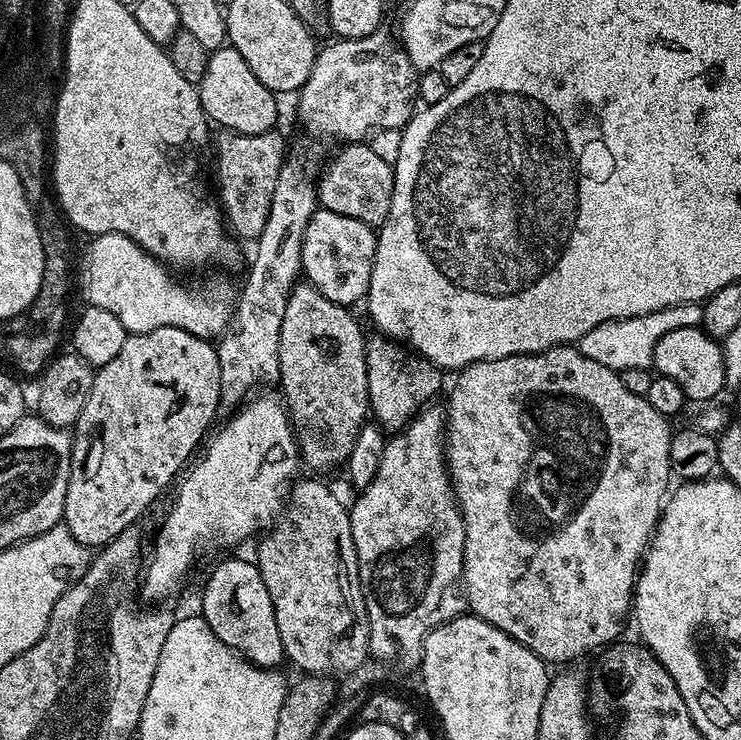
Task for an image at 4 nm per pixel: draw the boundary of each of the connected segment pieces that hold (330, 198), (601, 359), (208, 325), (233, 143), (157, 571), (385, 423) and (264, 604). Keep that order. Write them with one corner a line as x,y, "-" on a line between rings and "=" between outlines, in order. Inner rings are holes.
348,142
344,148
324,168
324,173
319,173
316,194
320,208
330,210
334,214
346,214
346,218
358,218
358,222
379,226
390,214
390,202
394,194
394,168
388,164
368,145
368,142
=
676,304
672,308
663,308
654,314
602,322
594,326
594,330
582,334
578,347
582,354
586,354
586,358
618,373
648,368
654,346
658,346
658,338
662,338
662,334
670,334
670,330
693,327
692,312
694,312
693,305
=
101,231
92,238
92,245
84,256
84,265
78,268
78,284
84,287
84,296
91,307
110,310
110,314
114,314
114,318
118,318
118,322
122,322
122,326
133,336
159,328
181,328
203,340
224,335
236,306
238,292
235,287
232,289
224,280
212,280
205,288
183,288
165,265
142,250
138,242
126,238
126,234
=
224,130
216,140
216,180
220,183
218,204
227,227
241,241
254,242
258,239
266,226
266,218
270,218
274,186
286,159
284,140
278,133
273,130
251,136
=
259,396
237,408
225,419
228,421
220,429
217,427
207,437
202,451
175,481
174,491
171,493
172,505
160,524
156,545
153,548
151,545
150,555
142,572
142,596
143,599
144,596
148,599
145,601
164,602
167,596
172,596
179,590
180,583
187,578
188,571
195,566
196,559
203,552
212,552
215,548
232,548
235,544
242,543
247,536
255,537
283,513
293,481
298,476
296,471
302,468
300,445
296,442
296,433
281,397
=
372,334
364,345
366,350
366,382
368,403
375,423
385,433
395,434
406,427
440,392
445,373
434,362
413,352
411,348
390,336
=
251,559
222,561
204,584
198,612
221,642
259,668
275,669
276,663
285,659
282,634
278,634
274,618
274,602
270,602
260,567

